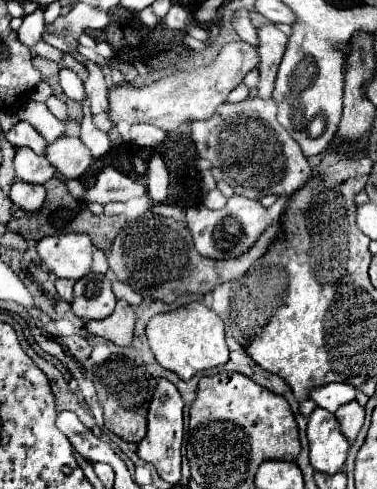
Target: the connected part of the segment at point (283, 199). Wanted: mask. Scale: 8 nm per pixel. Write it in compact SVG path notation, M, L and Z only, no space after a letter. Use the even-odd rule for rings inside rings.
M233 195L227 205L219 211L211 211L203 205L199 207L191 207L187 209L187 223L195 241L195 249L211 259L231 259L231 257L241 257L245 251L249 251L253 247L253 243L261 237L261 233L275 223L277 219L281 219L283 209L287 207L290 196L280 196L273 207L265 209L259 201L253 199L245 199L239 195Z

